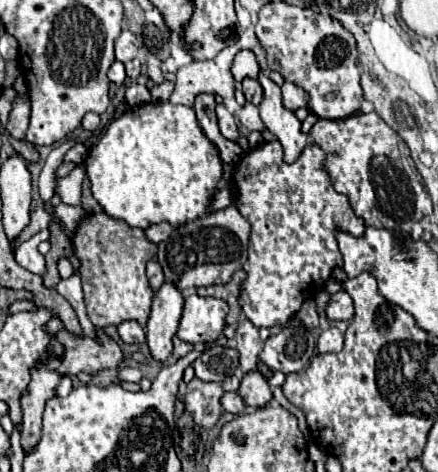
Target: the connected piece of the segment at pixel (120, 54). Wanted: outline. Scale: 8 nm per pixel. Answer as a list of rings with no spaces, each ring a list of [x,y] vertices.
[[[123,30],[115,40],[115,58],[119,62],[129,62],[137,56],[137,52],[139,52],[139,44],[135,34],[131,34],[129,30]]]

